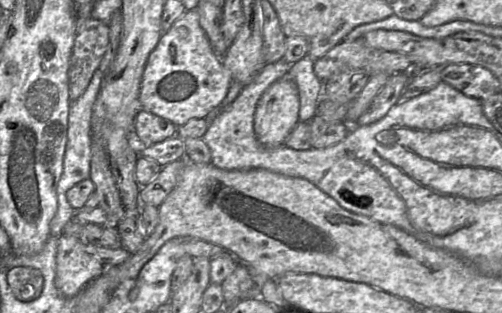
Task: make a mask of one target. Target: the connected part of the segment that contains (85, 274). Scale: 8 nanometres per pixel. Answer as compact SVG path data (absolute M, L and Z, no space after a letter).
M62 232L56 257L56 287L64 297L76 297L103 271L104 263L87 251L79 237Z

